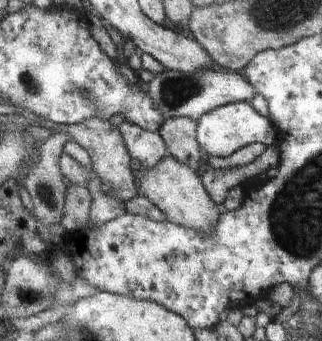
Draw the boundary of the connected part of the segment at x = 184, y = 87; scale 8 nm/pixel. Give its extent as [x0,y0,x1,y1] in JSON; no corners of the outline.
[149,66,258,121]

